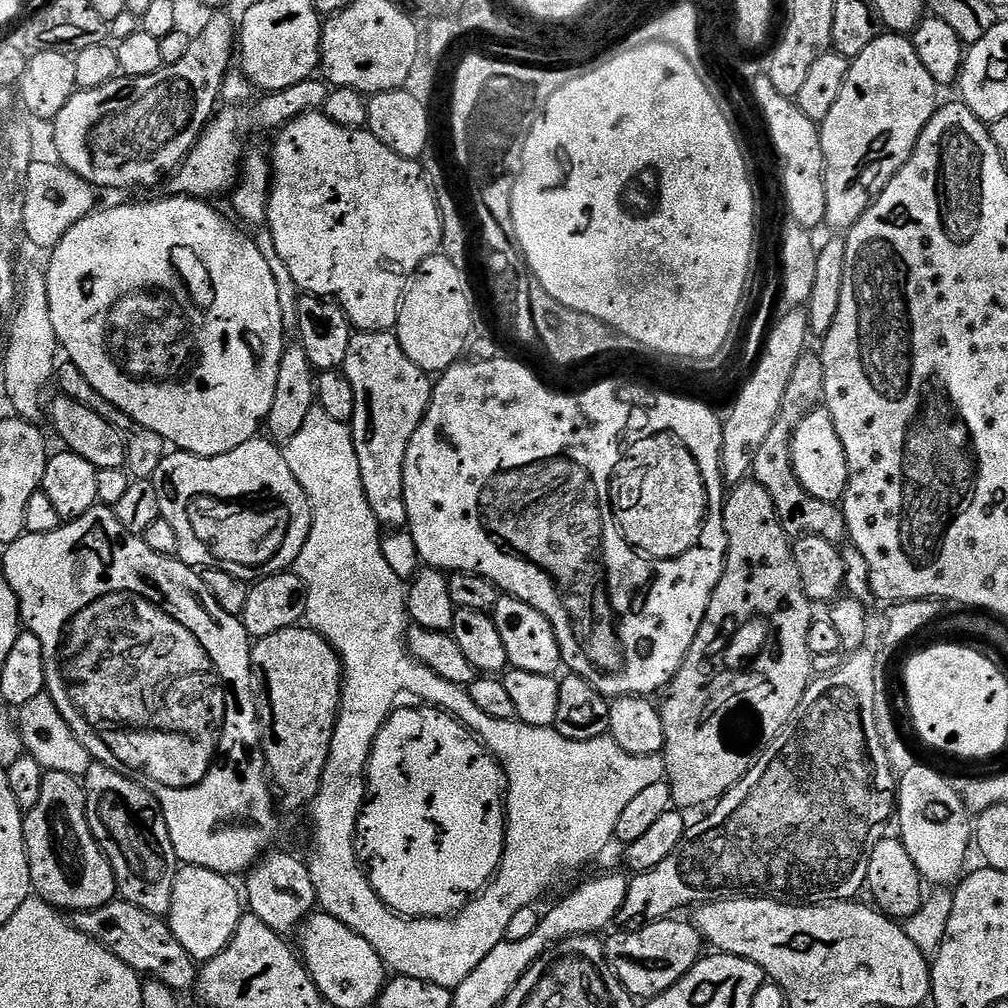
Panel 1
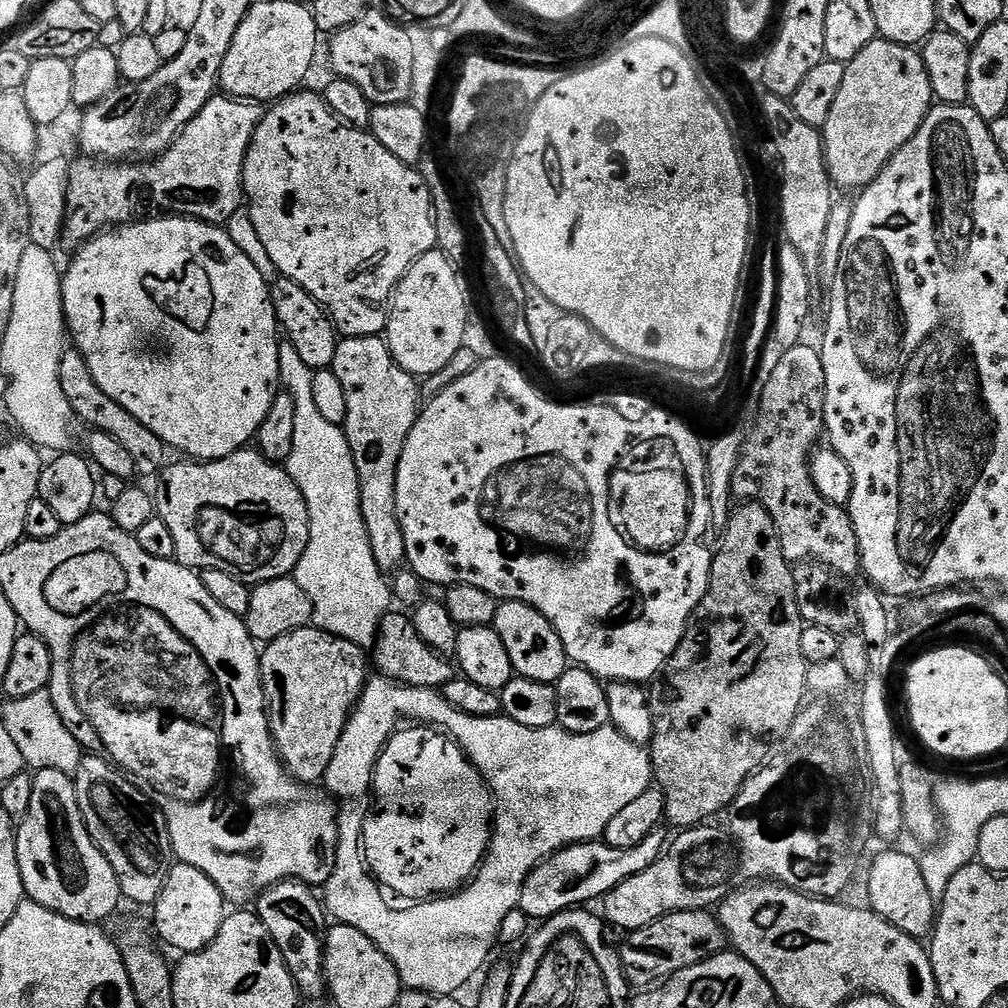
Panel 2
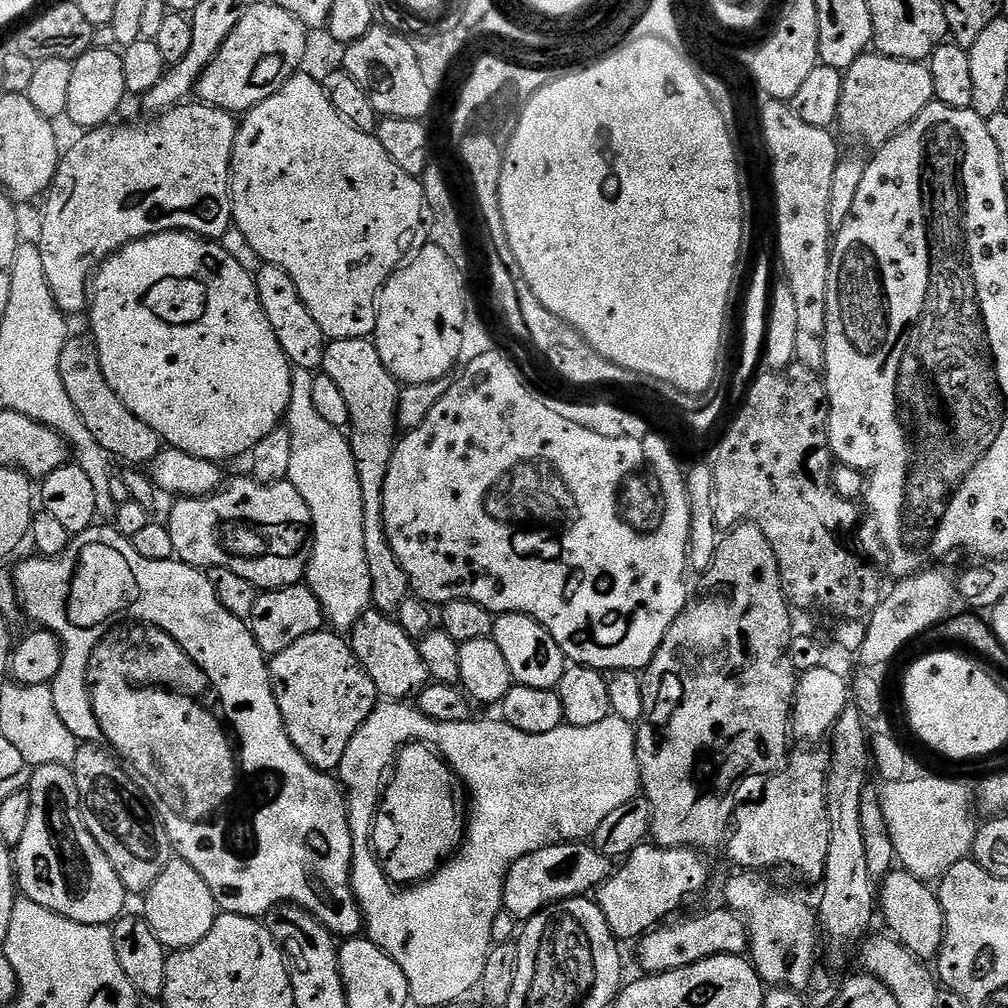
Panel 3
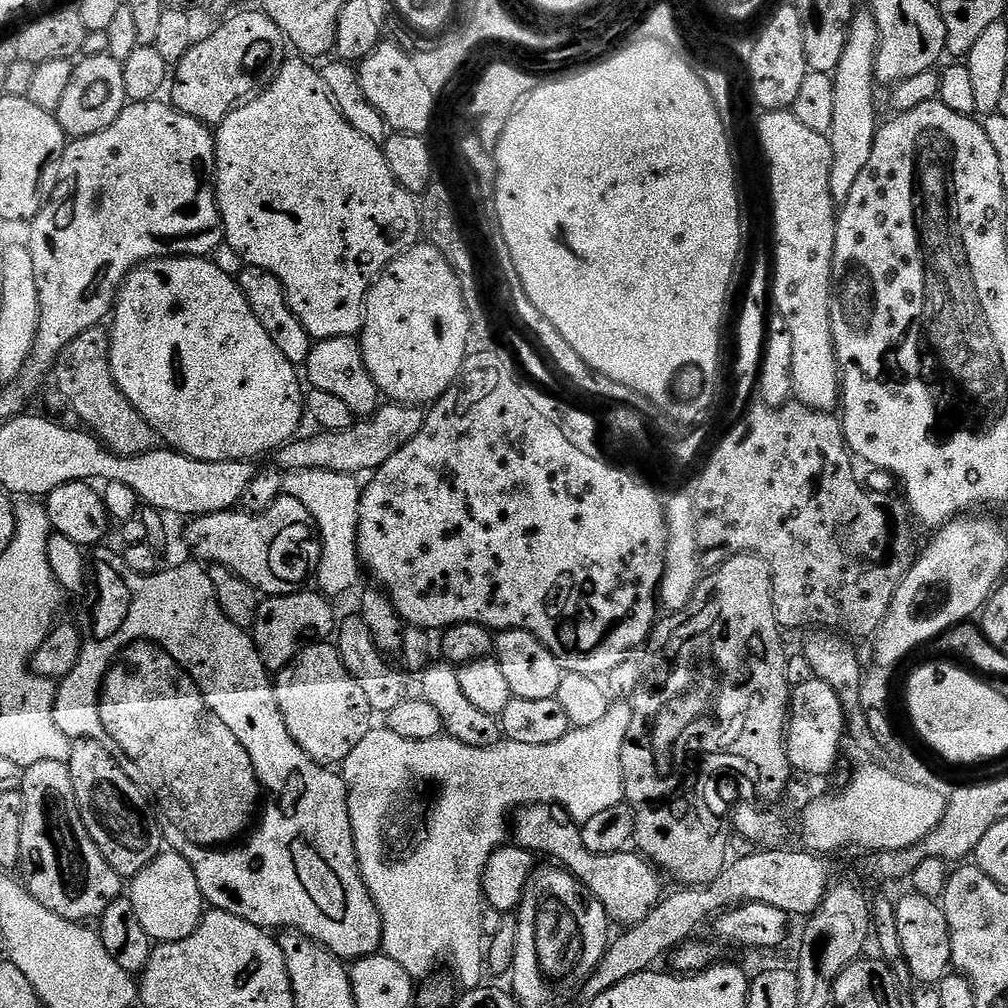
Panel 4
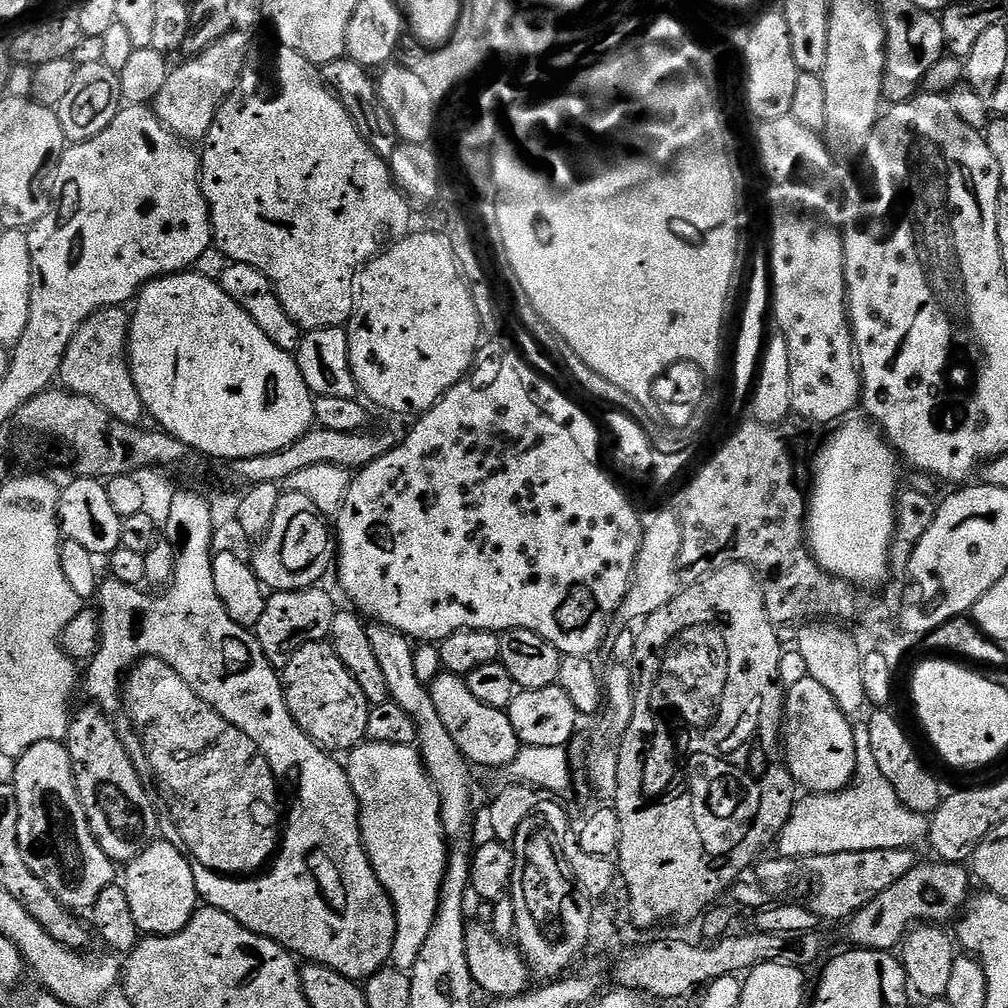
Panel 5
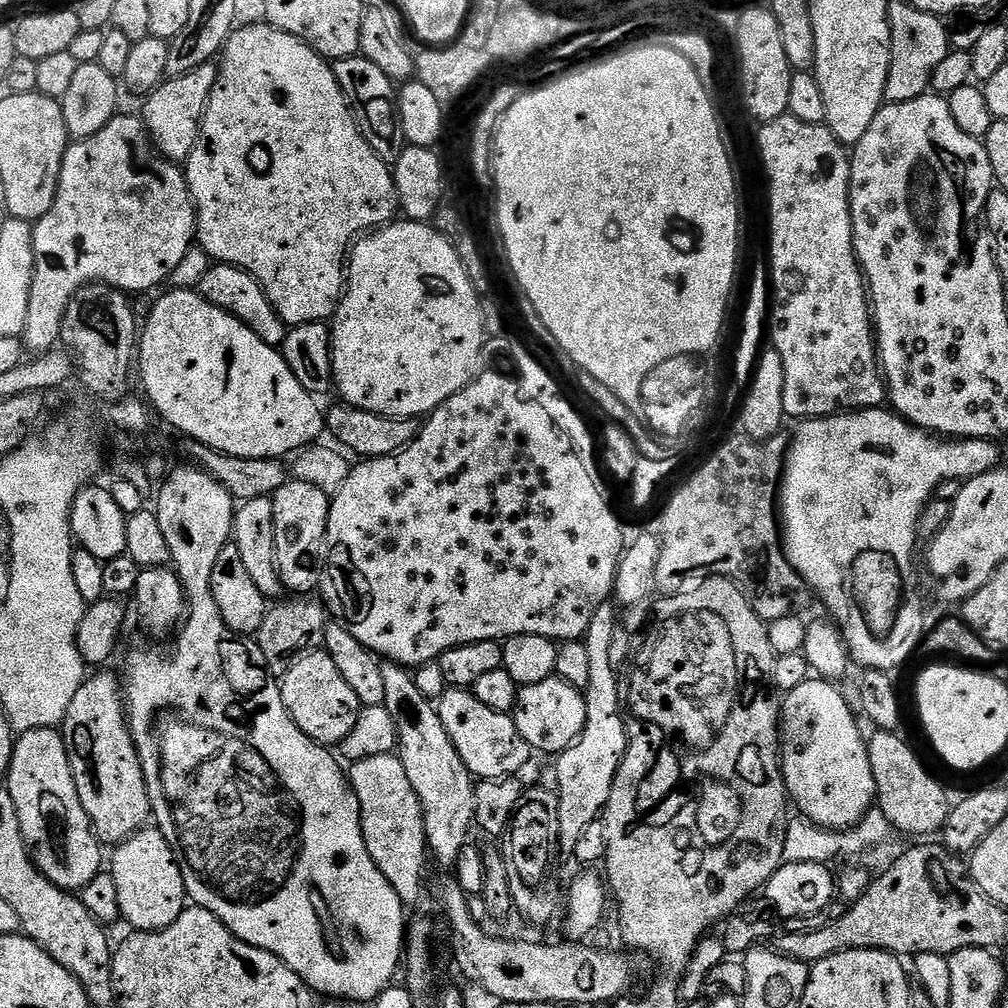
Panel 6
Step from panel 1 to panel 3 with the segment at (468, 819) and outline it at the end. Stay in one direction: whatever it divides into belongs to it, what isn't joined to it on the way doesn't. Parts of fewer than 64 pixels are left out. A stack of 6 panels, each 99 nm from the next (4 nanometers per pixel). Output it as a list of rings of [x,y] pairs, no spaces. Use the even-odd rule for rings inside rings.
[[[408,744],[401,751],[396,758],[394,771],[391,773],[390,779],[387,781],[386,787],[383,789],[380,806],[376,809],[376,819],[372,822],[372,850],[379,857],[384,857],[387,860],[388,871],[392,872],[398,880],[426,879],[433,876],[439,870],[440,865],[446,860],[451,860],[456,855],[459,847],[464,842],[464,833],[466,831],[466,792],[462,787],[461,781],[458,779],[455,771],[449,768],[448,763],[445,762],[444,757],[440,753],[427,748],[425,744]]]

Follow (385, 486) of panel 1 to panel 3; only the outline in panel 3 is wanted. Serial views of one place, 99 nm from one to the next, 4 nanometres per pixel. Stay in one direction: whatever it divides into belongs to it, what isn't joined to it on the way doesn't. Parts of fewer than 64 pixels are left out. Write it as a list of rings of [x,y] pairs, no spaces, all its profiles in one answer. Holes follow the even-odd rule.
[[[368,338],[331,341],[324,349],[322,372],[323,375],[330,378],[330,382],[334,382],[334,386],[338,386],[338,391],[342,394],[342,398],[346,398],[346,406],[350,409],[350,418],[348,419],[351,428],[350,443],[352,456],[356,459],[358,486],[362,486],[362,539],[364,546],[366,546],[366,567],[370,569],[372,604],[379,612],[395,614],[402,606],[402,602],[410,595],[410,585],[406,570],[402,570],[402,566],[390,546],[390,538],[386,538],[384,515],[382,514],[382,490],[386,486],[386,470],[390,470],[392,452],[398,443],[396,411],[400,405],[401,385],[392,377],[390,370],[386,370],[386,366],[382,366],[382,358],[378,358],[375,343]]]

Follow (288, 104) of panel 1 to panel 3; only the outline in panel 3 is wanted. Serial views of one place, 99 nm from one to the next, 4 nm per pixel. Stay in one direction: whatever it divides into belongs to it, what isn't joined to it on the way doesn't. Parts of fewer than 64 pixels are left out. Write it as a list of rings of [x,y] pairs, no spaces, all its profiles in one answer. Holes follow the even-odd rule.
[[[185,102],[183,104],[177,104],[174,108],[169,108],[166,112],[161,112],[155,117],[156,120],[153,124],[120,124],[117,128],[112,128],[113,126],[101,126],[98,128],[93,128],[91,130],[85,131],[82,142],[78,143],[69,153],[61,155],[60,165],[56,171],[56,177],[52,180],[52,187],[48,189],[46,193],[46,199],[43,201],[44,204],[44,217],[40,220],[40,240],[38,239],[38,247],[40,253],[42,254],[42,266],[46,270],[46,282],[50,282],[50,290],[54,294],[56,299],[56,304],[58,307],[65,312],[65,314],[72,314],[72,312],[83,313],[85,311],[86,305],[90,300],[90,281],[97,268],[104,263],[108,257],[114,255],[115,252],[120,251],[120,249],[125,248],[130,242],[135,240],[141,240],[147,236],[153,236],[154,234],[162,234],[163,232],[191,232],[194,236],[202,236],[210,240],[219,241],[220,236],[224,236],[233,227],[234,221],[232,218],[232,186],[230,183],[230,177],[232,175],[232,151],[234,150],[234,138],[236,137],[236,129],[238,127],[238,120],[235,115],[221,108],[215,108],[209,104],[202,104],[199,102]]]

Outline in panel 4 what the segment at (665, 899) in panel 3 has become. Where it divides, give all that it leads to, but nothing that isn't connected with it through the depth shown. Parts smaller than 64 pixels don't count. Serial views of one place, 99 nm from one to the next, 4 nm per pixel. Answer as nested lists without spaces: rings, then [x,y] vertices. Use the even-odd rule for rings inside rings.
[[[525,804],[519,809],[514,816],[515,847],[524,848],[533,854],[545,852],[553,856],[556,859],[553,861],[559,862],[577,880],[581,880],[593,900],[602,902],[613,925],[631,926],[648,917],[666,892],[656,865],[645,860],[636,850],[614,854],[594,854],[586,850],[586,842],[582,842],[580,833],[581,825],[571,818],[559,820],[552,812],[555,811],[551,804]]]

